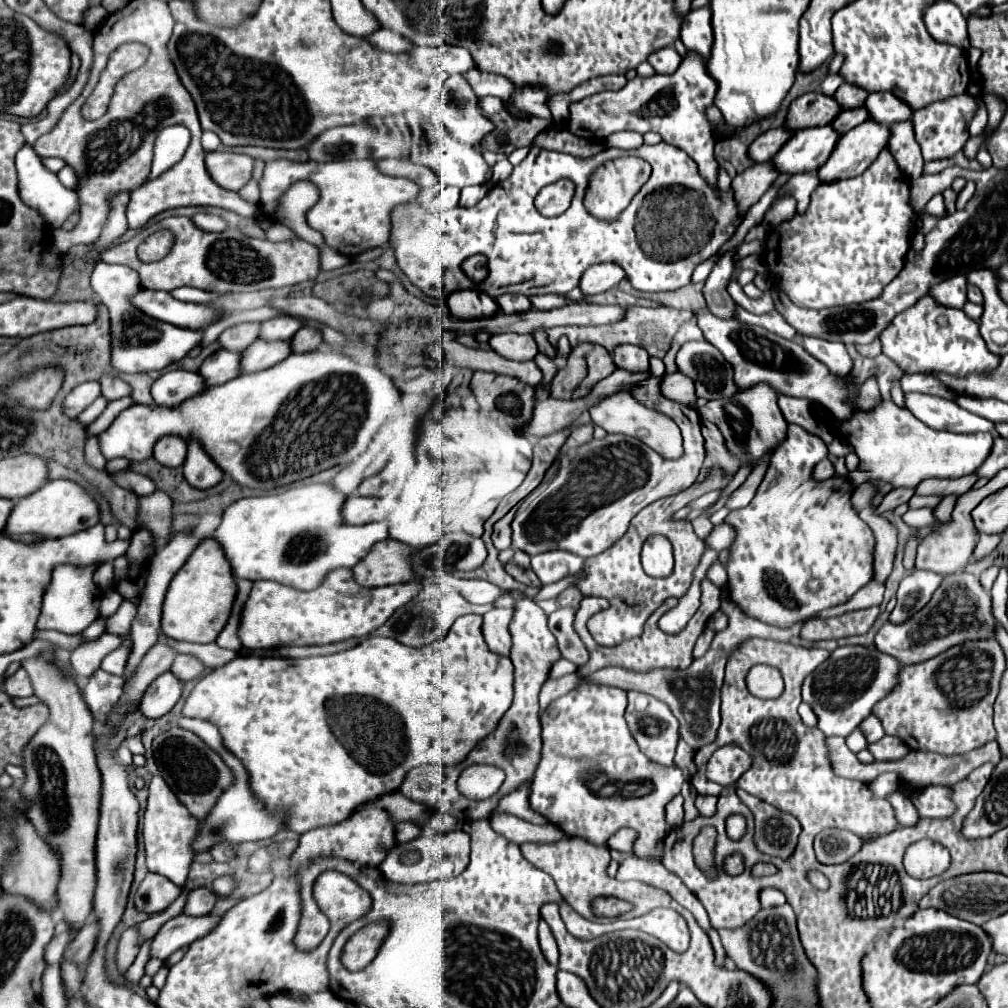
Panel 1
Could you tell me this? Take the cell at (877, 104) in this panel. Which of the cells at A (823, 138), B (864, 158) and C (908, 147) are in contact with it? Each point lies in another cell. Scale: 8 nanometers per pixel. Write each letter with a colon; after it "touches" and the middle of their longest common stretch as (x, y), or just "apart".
A: apart
B: touches (879, 122)
C: touches (899, 122)

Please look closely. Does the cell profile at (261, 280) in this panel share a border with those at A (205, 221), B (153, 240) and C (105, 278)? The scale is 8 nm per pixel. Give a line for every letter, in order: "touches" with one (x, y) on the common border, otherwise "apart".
A: touches (206, 230)
B: touches (152, 234)
C: touches (126, 266)

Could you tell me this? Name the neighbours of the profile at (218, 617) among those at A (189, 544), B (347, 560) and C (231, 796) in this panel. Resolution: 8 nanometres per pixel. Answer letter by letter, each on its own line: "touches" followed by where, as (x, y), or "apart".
A: touches (170, 581)
B: touches (225, 557)
C: apart

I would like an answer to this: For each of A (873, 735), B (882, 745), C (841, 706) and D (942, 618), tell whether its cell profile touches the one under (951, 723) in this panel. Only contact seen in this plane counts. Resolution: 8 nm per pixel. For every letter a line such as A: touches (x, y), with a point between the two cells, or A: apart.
A: touches (880, 722)
B: touches (900, 740)
C: touches (889, 692)
D: touches (946, 649)

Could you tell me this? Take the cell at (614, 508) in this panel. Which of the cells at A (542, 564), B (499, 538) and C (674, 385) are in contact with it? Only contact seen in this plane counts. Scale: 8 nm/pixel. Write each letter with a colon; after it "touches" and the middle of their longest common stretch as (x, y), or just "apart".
A: touches (559, 549)
B: touches (511, 531)
C: touches (671, 398)

